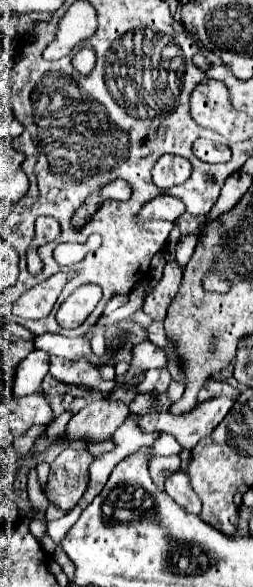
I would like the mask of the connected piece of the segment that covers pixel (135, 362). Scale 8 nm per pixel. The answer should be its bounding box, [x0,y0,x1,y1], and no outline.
[130,341,166,371]

